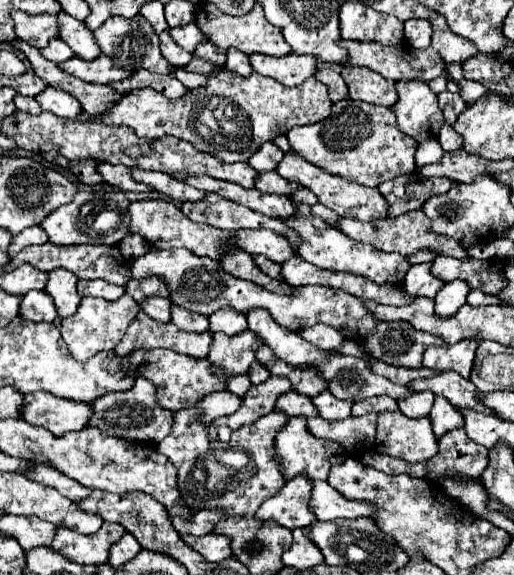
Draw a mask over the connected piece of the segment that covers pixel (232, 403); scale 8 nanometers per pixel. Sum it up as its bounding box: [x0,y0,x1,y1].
[196,390,240,426]

